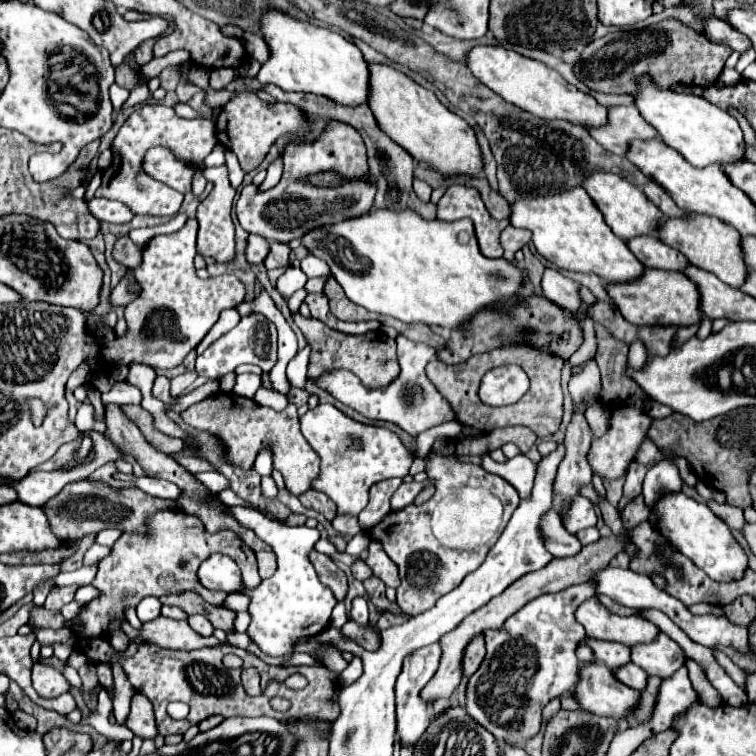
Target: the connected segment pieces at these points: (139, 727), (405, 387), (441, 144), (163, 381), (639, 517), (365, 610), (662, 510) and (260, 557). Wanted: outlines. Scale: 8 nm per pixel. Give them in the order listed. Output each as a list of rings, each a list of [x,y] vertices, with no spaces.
[[[135,693],[131,697],[131,713],[127,719],[127,727],[141,739],[155,739],[159,735],[153,707],[149,699],[145,699],[145,695],[141,693]]]
[[[403,335],[397,337],[397,357],[399,357],[399,365],[401,365],[401,373],[399,377],[385,389],[377,389],[377,391],[369,391],[361,385],[361,381],[349,373],[349,371],[333,371],[333,373],[325,373],[321,375],[321,379],[317,381],[319,387],[327,389],[335,399],[339,399],[341,403],[353,407],[355,411],[359,411],[361,415],[369,417],[369,419],[381,419],[381,421],[391,421],[395,425],[399,425],[401,429],[405,429],[411,435],[419,435],[421,431],[451,421],[455,419],[453,409],[449,407],[449,403],[441,397],[441,393],[429,383],[427,375],[425,375],[425,365],[435,359],[435,351],[431,347],[425,347],[423,343],[415,343]]]
[[[369,65],[369,71],[373,83],[373,99],[369,101],[369,107],[383,133],[401,145],[415,161],[425,163],[443,175],[479,177],[483,173],[483,153],[475,129],[463,117],[449,111],[431,91],[393,67]]]
[[[159,375],[159,377],[155,379],[151,393],[153,393],[153,397],[157,395],[157,399],[163,401],[163,403],[171,403],[171,401],[173,401],[171,395],[169,395],[169,379],[163,377],[163,375]]]
[[[643,495],[633,497],[633,499],[625,505],[625,509],[621,511],[621,517],[623,517],[625,529],[635,527],[639,521],[645,521],[647,515],[643,515]]]
[[[356,597],[352,601],[351,619],[361,626],[365,626],[369,619],[369,607],[366,598]]]
[[[675,493],[667,495],[657,505],[657,513],[659,513],[659,529],[669,539],[669,543],[679,553],[689,557],[699,569],[703,569],[713,581],[731,583],[739,581],[745,575],[749,561],[743,547],[737,543],[727,523],[719,519],[707,505],[693,501],[683,493]]]
[[[260,551],[256,553],[258,572],[261,579],[267,579],[277,569],[276,555],[273,551]]]

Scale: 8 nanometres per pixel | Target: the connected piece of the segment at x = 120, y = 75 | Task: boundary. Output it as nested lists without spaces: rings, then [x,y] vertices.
[[[125,61],[119,67],[115,67],[115,83],[121,85],[121,87],[125,87],[125,89],[129,89],[129,91],[133,87],[137,87],[137,85],[145,85],[147,81],[149,81],[149,77],[145,77],[141,71],[133,69]]]

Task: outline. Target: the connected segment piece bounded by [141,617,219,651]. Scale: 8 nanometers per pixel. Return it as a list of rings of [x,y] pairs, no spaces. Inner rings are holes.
[[[159,617],[153,623],[145,623],[141,627],[141,635],[145,641],[155,643],[163,649],[201,649],[209,645],[217,645],[219,641],[211,635],[211,639],[203,639],[201,635],[193,633],[187,621],[173,621],[167,617]]]

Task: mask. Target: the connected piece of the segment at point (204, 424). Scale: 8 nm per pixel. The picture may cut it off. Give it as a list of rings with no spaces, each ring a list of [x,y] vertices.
[[[217,393],[187,407],[185,411],[181,411],[181,417],[187,425],[215,435],[223,445],[227,463],[243,471],[249,471],[259,451],[263,447],[269,447],[273,453],[273,467],[283,475],[285,487],[295,497],[309,491],[313,479],[317,479],[319,475],[317,455],[299,431],[299,413],[293,403],[289,403],[283,411],[275,411],[271,407],[261,407],[257,403],[249,405],[243,401],[241,405],[239,397],[233,393]]]

